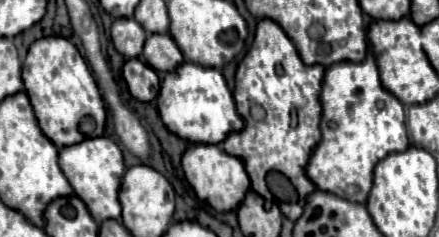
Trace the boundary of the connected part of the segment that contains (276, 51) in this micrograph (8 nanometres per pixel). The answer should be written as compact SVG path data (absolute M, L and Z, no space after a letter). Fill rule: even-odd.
M261 19L255 31L253 45L245 59L239 63L235 73L235 103L239 115L243 115L243 129L231 133L223 141L223 149L229 155L241 157L249 179L251 189L265 199L273 201L273 195L267 187L267 173L279 171L291 179L291 183L299 191L299 201L295 205L291 203L279 203L281 213L297 221L303 215L303 209L307 205L307 197L315 191L313 181L307 177L305 169L309 163L309 157L317 143L321 141L321 83L325 77L325 67L315 65L309 67L301 61L293 41L285 35L285 31L271 19ZM253 107L263 107L265 117L255 119L251 115Z

